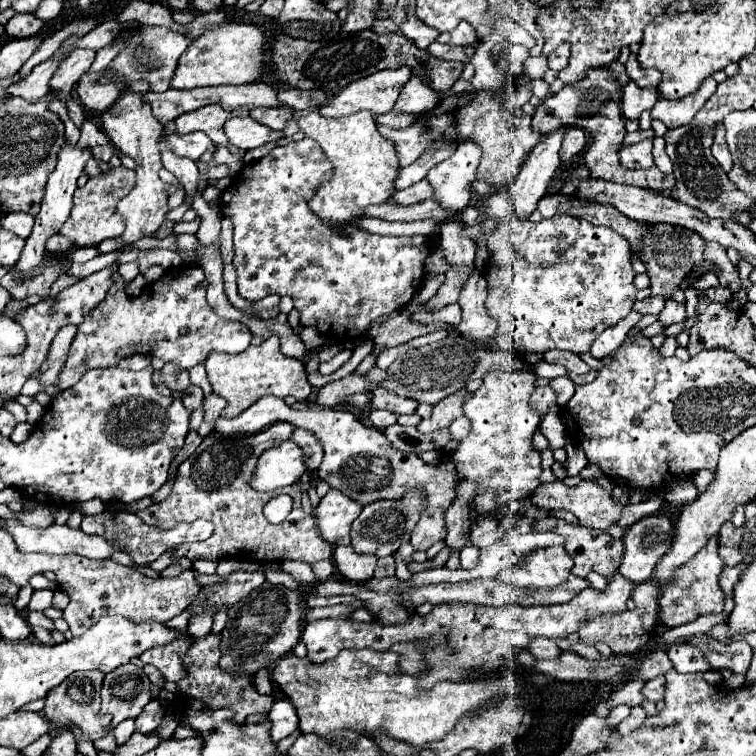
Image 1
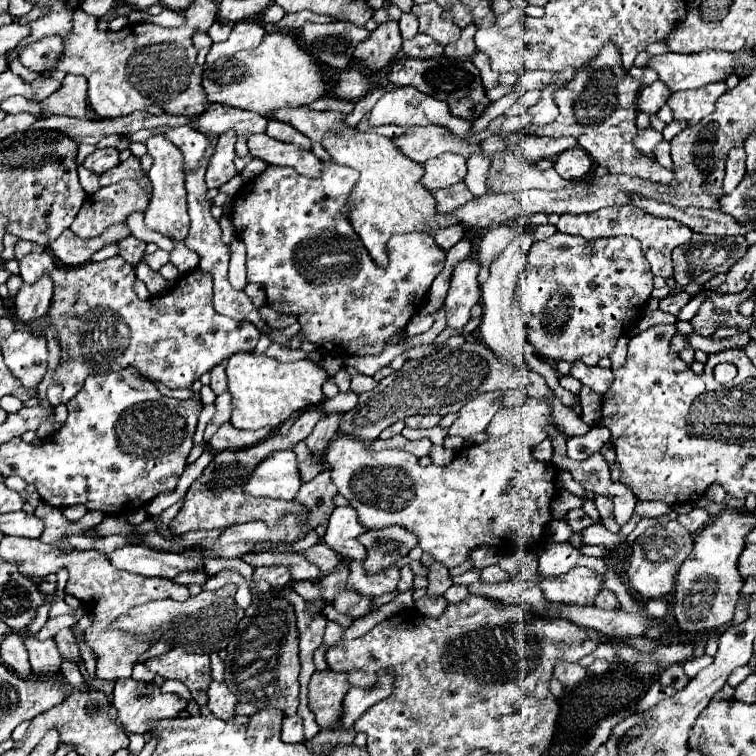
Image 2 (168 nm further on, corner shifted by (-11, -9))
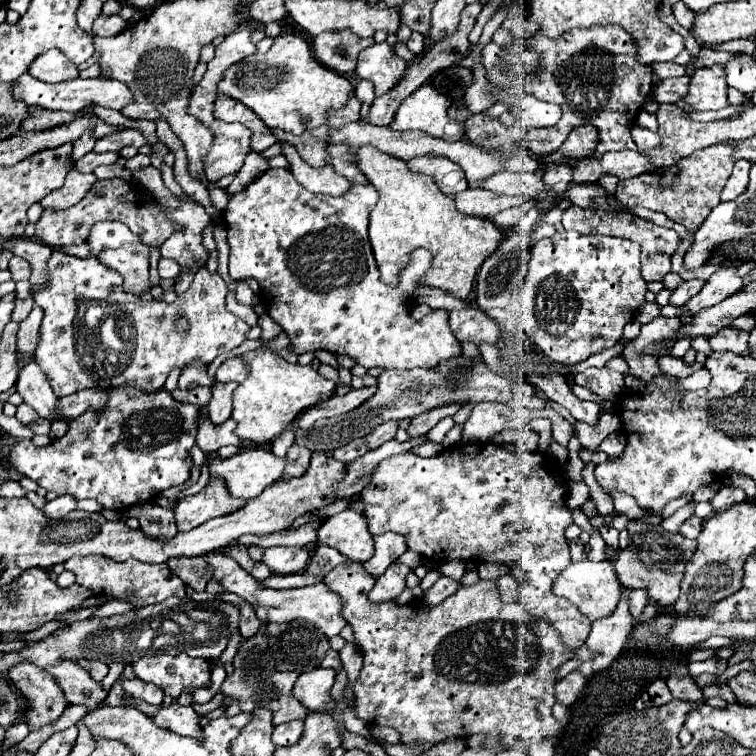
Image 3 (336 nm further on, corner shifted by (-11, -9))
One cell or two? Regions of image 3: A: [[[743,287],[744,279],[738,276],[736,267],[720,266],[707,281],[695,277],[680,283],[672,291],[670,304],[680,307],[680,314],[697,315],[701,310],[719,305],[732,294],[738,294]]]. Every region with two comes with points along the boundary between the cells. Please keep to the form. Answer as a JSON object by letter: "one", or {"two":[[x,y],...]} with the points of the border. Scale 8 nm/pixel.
{"A":{"two":[[706,281],[694,295],[680,307]]}}

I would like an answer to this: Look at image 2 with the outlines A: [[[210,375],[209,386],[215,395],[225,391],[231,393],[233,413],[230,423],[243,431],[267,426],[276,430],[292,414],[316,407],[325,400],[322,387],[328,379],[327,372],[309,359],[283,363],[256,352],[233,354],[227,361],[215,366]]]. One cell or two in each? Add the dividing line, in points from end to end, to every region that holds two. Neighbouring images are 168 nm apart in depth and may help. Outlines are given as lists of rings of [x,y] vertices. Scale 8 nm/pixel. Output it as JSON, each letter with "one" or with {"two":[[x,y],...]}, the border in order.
{"A":{"two":[[225,362],[226,376],[227,390]]}}

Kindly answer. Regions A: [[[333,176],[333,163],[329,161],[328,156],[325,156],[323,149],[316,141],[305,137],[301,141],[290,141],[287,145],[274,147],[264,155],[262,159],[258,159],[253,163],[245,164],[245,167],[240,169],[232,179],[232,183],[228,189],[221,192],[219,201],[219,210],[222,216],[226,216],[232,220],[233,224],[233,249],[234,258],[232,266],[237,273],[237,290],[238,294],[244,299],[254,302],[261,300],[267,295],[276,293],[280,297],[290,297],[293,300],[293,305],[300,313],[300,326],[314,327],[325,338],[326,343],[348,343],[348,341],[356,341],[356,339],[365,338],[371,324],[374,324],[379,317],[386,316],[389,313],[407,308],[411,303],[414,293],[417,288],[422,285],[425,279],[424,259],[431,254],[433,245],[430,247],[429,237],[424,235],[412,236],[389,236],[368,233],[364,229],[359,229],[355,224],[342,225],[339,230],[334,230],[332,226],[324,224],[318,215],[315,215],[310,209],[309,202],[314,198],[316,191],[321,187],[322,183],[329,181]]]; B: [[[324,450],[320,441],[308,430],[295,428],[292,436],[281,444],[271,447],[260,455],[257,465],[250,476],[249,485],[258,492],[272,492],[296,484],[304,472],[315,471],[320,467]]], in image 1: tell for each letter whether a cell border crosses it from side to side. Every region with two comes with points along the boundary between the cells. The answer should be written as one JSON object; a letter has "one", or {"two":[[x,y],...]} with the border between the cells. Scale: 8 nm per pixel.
{"A":"one","B":{"two":[[289,438],[299,446],[302,452],[303,464],[307,469]]}}

